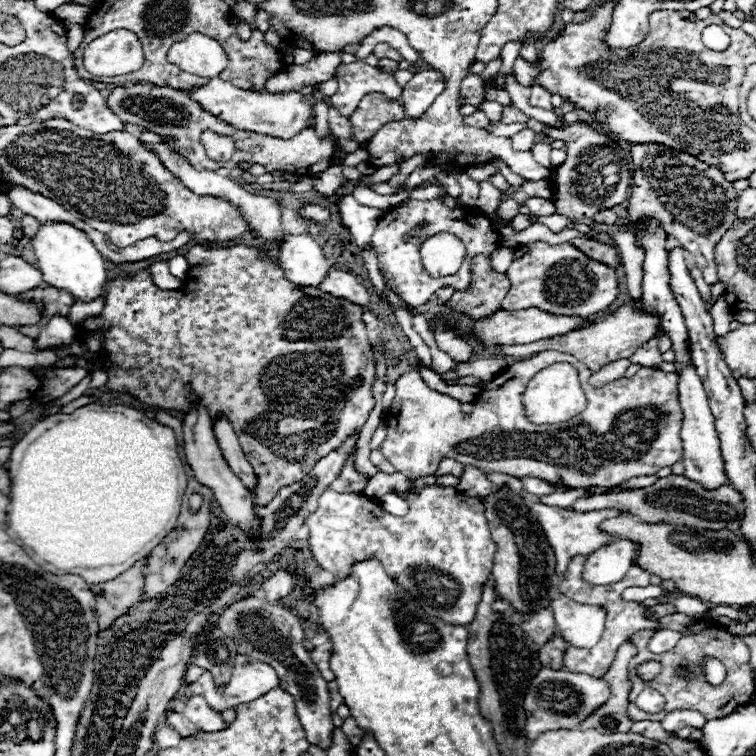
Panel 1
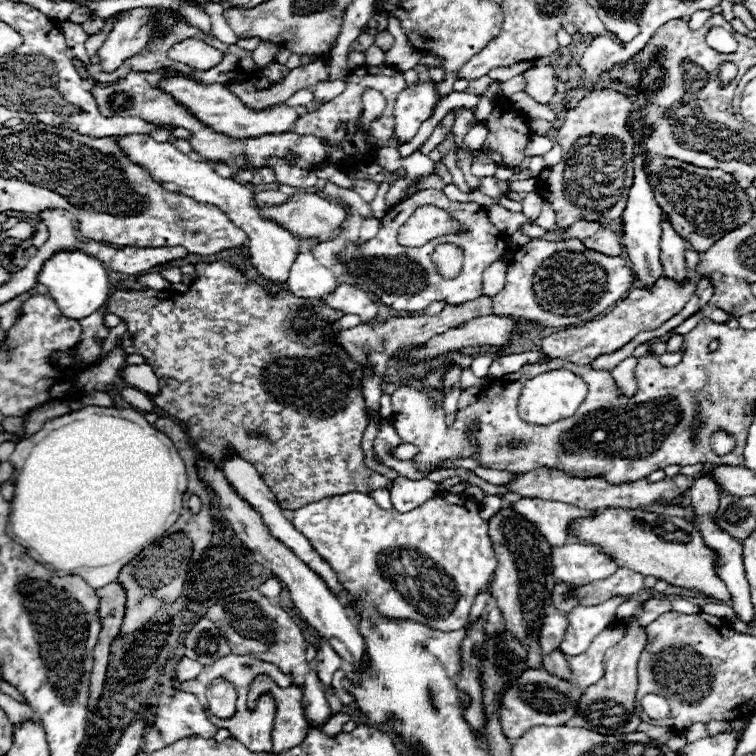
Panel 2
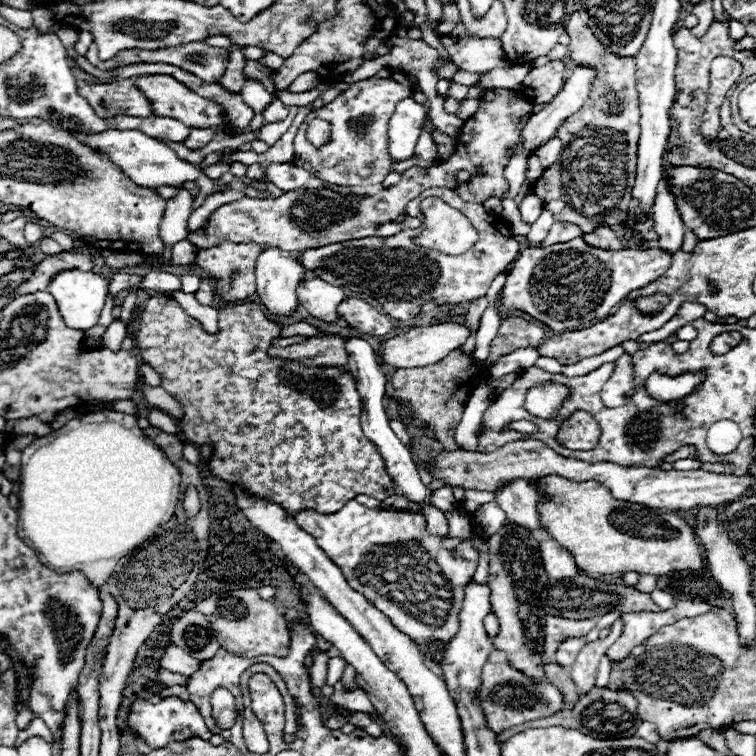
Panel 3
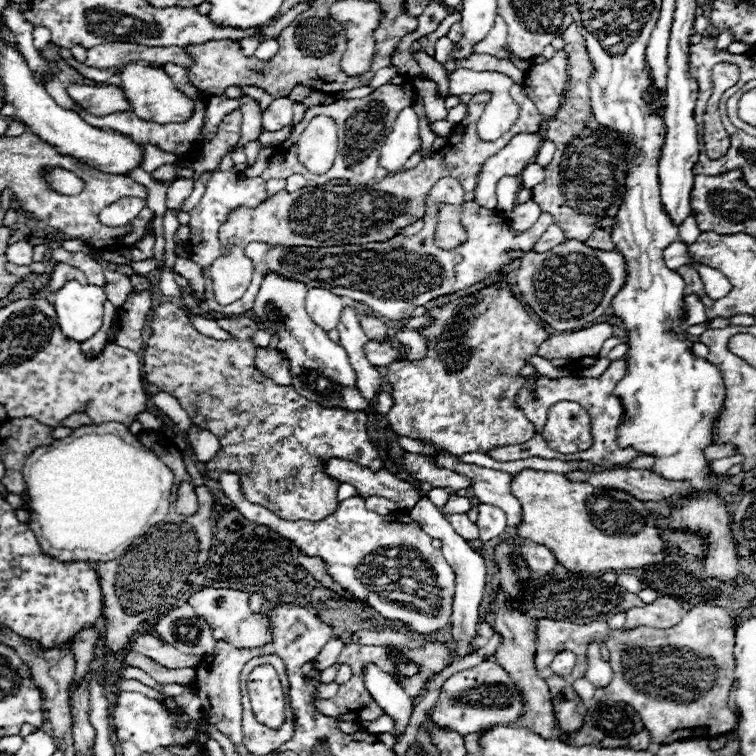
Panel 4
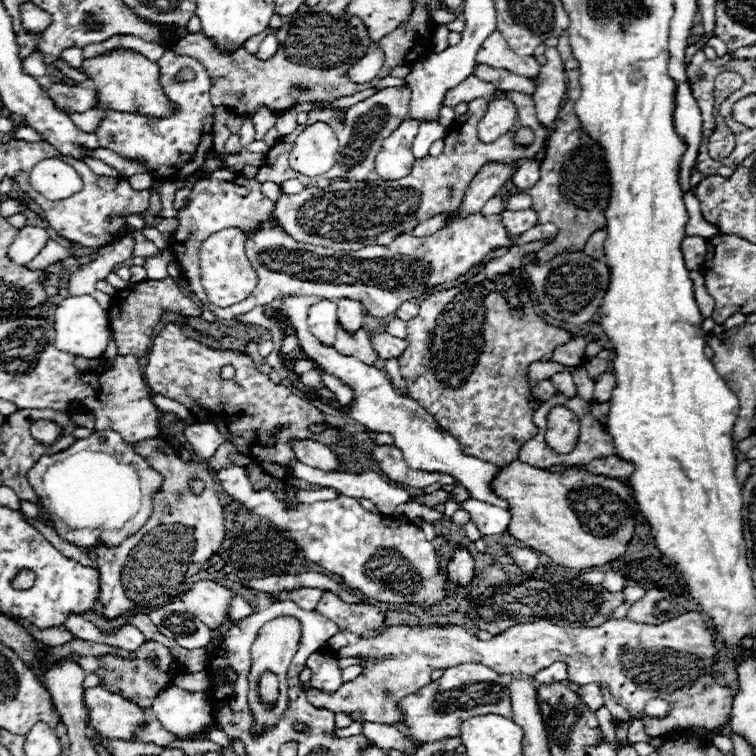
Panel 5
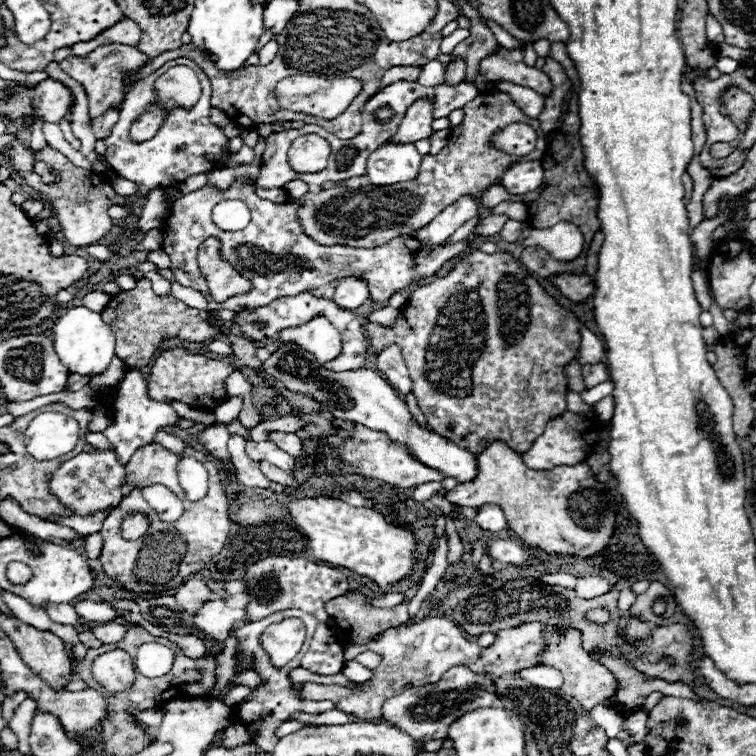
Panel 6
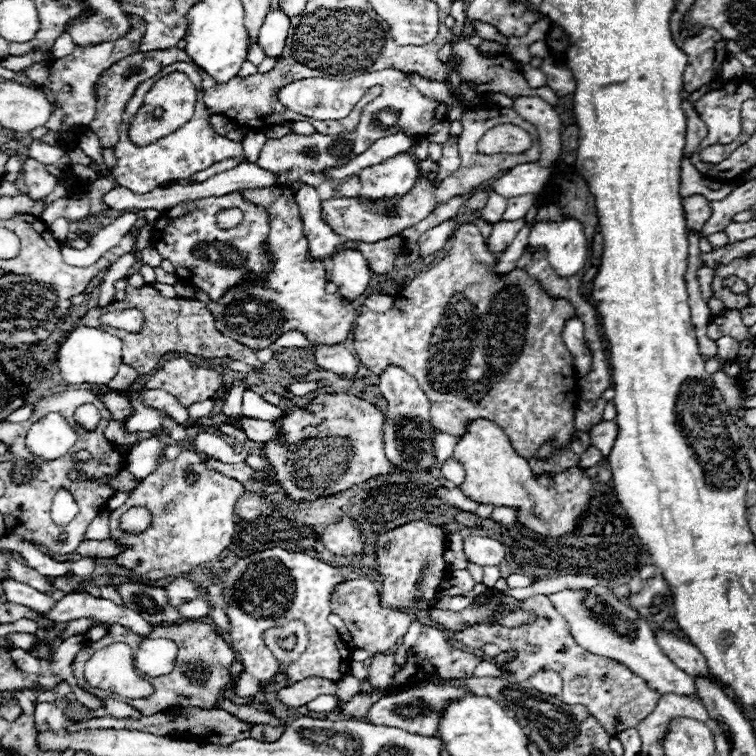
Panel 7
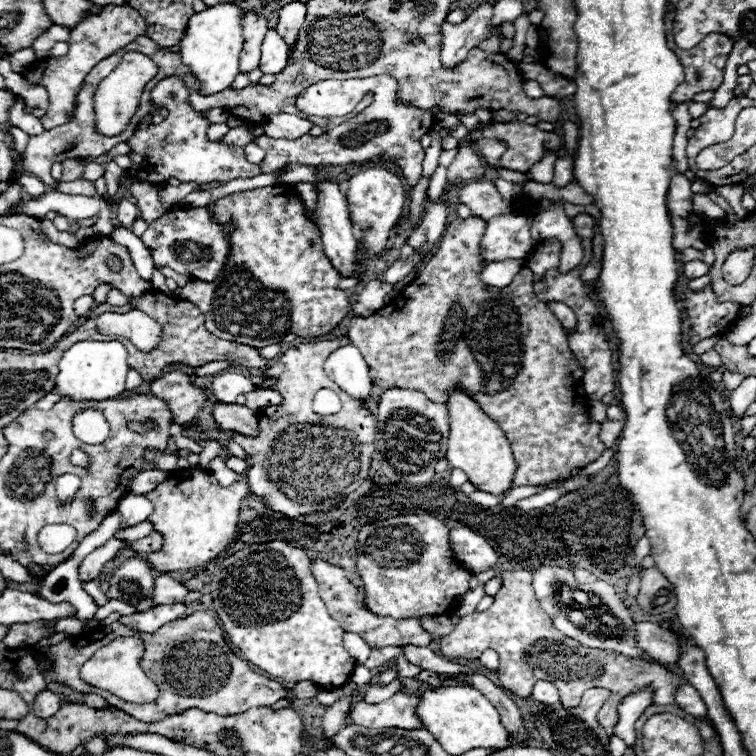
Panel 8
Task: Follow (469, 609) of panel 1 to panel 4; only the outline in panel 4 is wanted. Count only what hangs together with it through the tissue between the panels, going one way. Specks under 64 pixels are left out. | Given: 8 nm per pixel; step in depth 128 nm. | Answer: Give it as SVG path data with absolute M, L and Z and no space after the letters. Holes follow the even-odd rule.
M224 472L218 478L224 494L234 508L250 522L264 524L284 538L294 540L302 552L322 556L328 562L328 572L354 596L366 600L380 616L402 622L408 632L426 636L450 624L454 600L454 570L444 560L442 552L432 546L432 538L406 512L380 516L366 508L362 498L342 500L338 510L324 520L286 522L260 504L252 504L240 490L239 476ZM376 580L384 584L376 586Z

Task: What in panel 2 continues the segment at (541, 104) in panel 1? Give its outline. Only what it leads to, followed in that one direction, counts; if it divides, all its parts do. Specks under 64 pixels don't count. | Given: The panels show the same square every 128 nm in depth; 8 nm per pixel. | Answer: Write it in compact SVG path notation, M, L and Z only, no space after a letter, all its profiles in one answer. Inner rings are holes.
M536 66L536 68L528 70L524 76L528 80L526 94L532 96L540 104L548 104L552 100L552 96L556 94L554 68L552 66Z

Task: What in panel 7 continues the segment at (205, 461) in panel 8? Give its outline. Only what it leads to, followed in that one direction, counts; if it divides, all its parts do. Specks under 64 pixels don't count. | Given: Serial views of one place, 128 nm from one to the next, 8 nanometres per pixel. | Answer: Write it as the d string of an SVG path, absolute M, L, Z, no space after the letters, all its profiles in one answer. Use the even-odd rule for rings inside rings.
M136 394L128 396L128 400L134 406L134 414L124 424L126 432L152 432L152 430L164 428L174 440L186 438L184 426L178 424L176 420L172 420L164 410L156 410L152 406L146 406L142 400L138 400ZM202 432L202 434L198 434L192 441L193 446L196 447L196 452L208 454L208 456L224 462L224 464L242 462L248 457L246 454L236 454L230 444L226 444L220 436L216 436L212 432L210 434Z

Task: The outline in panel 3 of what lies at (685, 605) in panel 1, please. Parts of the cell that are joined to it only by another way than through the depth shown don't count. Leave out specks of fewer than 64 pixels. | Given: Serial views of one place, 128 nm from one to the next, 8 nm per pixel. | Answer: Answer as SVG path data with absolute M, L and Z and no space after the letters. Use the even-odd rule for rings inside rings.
M654 590L652 594L650 594L650 598L660 606L660 608L672 608L674 604L676 604L676 600L668 594L668 592L664 592L664 590Z

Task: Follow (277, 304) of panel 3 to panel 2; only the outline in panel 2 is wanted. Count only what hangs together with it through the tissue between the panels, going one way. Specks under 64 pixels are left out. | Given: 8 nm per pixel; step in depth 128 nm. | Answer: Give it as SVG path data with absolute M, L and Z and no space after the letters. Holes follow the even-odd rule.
M130 134L130 136L120 136L118 144L122 146L122 150L130 156L132 162L144 166L146 170L152 172L152 176L166 188L172 192L182 192L202 204L214 204L218 208L222 208L230 220L242 228L248 234L248 242L246 246L250 248L252 254L252 264L254 268L270 282L286 282L288 278L288 270L290 264L294 262L294 256L298 254L300 246L294 240L294 236L282 228L280 224L276 224L274 220L266 220L260 216L258 212L258 202L254 198L254 194L238 184L232 178L222 178L218 176L210 164L194 160L192 156L180 152L178 148L174 148L168 142L156 142L152 140L148 134Z

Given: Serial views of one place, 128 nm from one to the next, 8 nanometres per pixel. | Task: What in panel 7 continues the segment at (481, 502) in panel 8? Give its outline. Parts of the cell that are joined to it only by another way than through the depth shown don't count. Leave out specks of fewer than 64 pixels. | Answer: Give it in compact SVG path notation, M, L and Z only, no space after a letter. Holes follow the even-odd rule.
M440 486L440 488L434 490L434 496L436 496L438 500L442 500L446 506L454 506L454 508L460 508L460 510L464 510L464 512L474 512L474 510L478 508L478 504L472 502L470 498L466 498L458 488L448 490L448 488Z

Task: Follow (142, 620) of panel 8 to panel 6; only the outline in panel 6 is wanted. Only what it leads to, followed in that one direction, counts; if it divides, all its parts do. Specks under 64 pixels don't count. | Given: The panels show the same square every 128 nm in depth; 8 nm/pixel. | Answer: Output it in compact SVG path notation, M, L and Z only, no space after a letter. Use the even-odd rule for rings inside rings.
M80 600L74 604L76 612L82 616L86 622L98 622L104 624L106 620L114 620L118 616L116 608L112 608L106 602L90 602L90 600ZM214 600L210 604L204 604L198 614L194 614L194 622L202 632L206 632L210 638L214 638L216 646L222 646L234 628L234 624L242 622L246 616L246 610L232 610L226 606L224 600Z

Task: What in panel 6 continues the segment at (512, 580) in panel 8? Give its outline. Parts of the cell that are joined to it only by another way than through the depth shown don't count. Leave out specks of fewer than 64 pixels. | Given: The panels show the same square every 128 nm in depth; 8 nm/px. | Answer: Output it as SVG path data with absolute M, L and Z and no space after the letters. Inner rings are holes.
M570 628L566 636L558 638L558 636L550 636L550 648L540 656L542 664L554 666L564 674L564 686L562 692L566 692L568 696L574 696L582 708L590 710L596 702L604 702L608 706L616 706L616 690L618 690L618 680L616 676L602 664L594 662L588 652L582 648L582 638L580 638L580 630Z

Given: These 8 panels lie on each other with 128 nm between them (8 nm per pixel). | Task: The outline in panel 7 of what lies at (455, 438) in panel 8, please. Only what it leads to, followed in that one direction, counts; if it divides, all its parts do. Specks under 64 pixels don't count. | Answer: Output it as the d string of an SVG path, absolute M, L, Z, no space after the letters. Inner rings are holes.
M474 420L468 426L468 434L458 438L454 454L466 468L466 480L460 484L464 496L478 504L510 506L518 510L516 522L534 534L560 538L572 534L576 524L584 518L590 504L592 480L580 470L580 466L568 468L558 474L534 474L528 462L518 456L508 436L490 420Z

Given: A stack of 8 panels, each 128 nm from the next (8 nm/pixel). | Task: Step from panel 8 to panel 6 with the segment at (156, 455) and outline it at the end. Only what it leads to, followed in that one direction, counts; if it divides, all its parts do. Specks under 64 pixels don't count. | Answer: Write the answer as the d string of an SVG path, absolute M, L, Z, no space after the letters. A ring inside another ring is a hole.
M98 512L98 514L88 516L88 518L80 518L80 516L52 516L50 520L54 520L60 526L68 526L68 528L76 530L78 534L90 536L94 532L100 532L100 526L102 526L104 518L106 518L104 512Z

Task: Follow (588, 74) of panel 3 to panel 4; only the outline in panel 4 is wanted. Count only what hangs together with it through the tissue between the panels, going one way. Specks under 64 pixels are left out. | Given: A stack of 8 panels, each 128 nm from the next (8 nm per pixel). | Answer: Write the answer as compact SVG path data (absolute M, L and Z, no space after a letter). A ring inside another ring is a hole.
M542 130L534 134L516 134L502 152L494 154L478 176L476 202L488 210L496 210L496 182L504 174L520 174L526 164L534 162L542 146Z

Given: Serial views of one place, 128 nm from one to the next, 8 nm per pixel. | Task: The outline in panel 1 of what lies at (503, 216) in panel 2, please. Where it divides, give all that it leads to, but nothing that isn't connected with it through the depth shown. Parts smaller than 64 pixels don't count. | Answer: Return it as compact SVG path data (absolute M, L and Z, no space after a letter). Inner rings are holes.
M552 214L552 216L540 216L540 218L532 218L532 216L530 216L530 220L532 220L532 222L546 224L546 226L548 226L548 228L552 228L554 232L562 230L562 228L564 228L564 226L568 226L568 224L574 224L570 218L560 216L560 214Z

